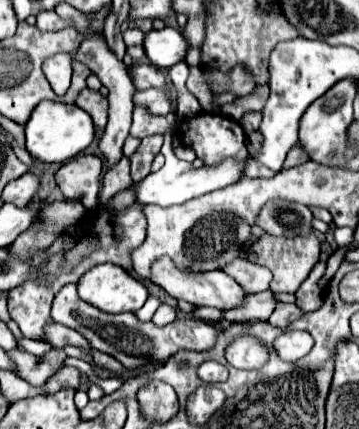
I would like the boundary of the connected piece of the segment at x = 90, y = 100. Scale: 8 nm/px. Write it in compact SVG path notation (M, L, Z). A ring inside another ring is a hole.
M82 89L80 95L76 97L76 105L80 109L84 109L86 113L90 113L90 117L94 119L94 125L104 129L106 121L108 121L108 103L104 105L104 101L108 101L100 91L94 89Z

